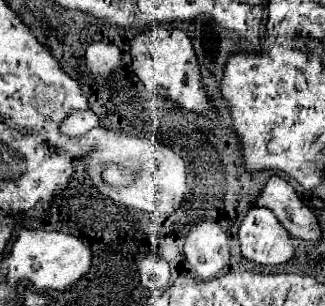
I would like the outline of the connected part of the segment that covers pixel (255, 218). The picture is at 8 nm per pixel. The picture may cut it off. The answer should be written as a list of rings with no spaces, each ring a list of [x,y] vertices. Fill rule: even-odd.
[[[252,206],[238,228],[242,256],[260,264],[282,264],[294,256],[286,228],[268,208]]]

